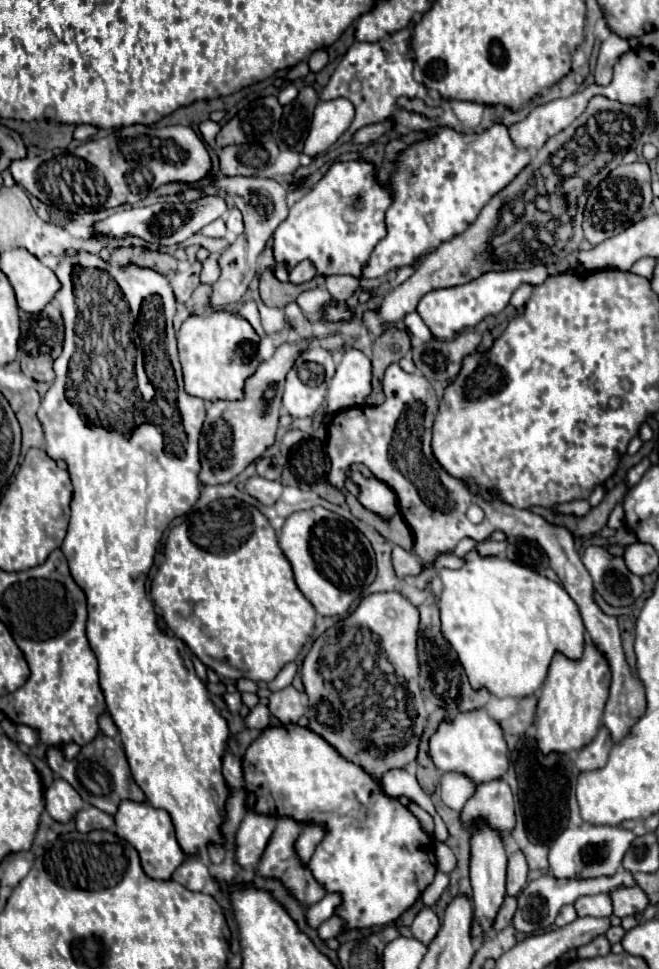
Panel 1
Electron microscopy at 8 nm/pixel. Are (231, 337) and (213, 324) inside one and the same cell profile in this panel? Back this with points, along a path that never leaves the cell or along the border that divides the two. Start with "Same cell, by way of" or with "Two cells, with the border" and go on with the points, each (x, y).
Same cell, by way of (222, 331)

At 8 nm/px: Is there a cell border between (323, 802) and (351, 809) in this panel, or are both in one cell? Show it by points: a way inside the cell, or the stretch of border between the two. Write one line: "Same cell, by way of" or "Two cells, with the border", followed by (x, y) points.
Same cell, by way of (337, 811)

